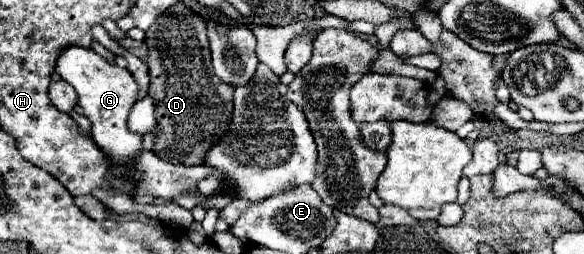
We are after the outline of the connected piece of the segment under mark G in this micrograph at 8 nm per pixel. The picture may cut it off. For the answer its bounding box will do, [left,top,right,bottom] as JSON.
[56,45,142,189]

